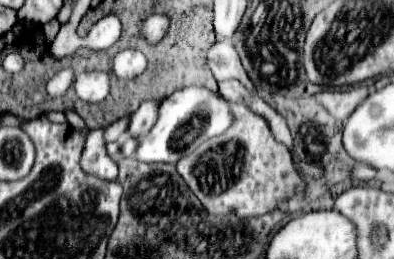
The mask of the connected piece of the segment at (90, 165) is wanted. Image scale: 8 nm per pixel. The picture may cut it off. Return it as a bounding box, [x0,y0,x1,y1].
[81,131,117,179]

